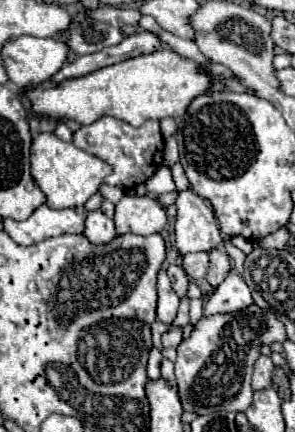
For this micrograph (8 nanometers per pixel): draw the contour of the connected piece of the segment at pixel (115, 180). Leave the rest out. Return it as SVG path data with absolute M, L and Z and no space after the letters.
M104 116L90 126L82 126L78 132L74 132L72 144L80 150L86 150L106 164L112 166L112 174L104 178L108 186L118 188L132 188L138 184L144 184L160 166L162 166L162 150L164 150L164 138L160 134L160 126L156 120L148 120L144 126L130 126L122 120Z

